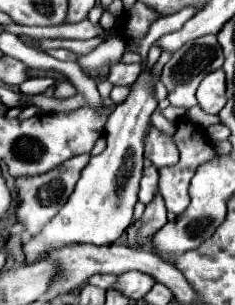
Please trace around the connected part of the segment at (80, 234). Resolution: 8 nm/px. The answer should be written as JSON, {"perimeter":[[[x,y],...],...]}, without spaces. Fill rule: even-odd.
{"perimeter":[[[144,65],[142,73],[138,75],[138,79],[134,81],[134,85],[130,87],[130,95],[126,101],[122,103],[114,103],[114,101],[104,101],[106,107],[114,107],[112,113],[108,115],[108,121],[106,121],[106,141],[108,141],[108,147],[98,155],[98,157],[92,157],[90,163],[82,169],[80,173],[80,179],[74,187],[74,193],[68,197],[64,209],[38,233],[34,235],[22,249],[24,249],[24,255],[26,255],[26,263],[36,263],[40,259],[40,255],[44,255],[46,251],[52,251],[52,249],[58,249],[62,245],[68,245],[68,243],[92,243],[92,245],[112,245],[122,233],[124,229],[132,223],[132,211],[134,211],[134,205],[138,201],[138,181],[142,177],[142,161],[144,161],[144,135],[146,135],[146,129],[150,127],[150,115],[154,113],[158,101],[154,99],[154,71],[152,67]]]}

